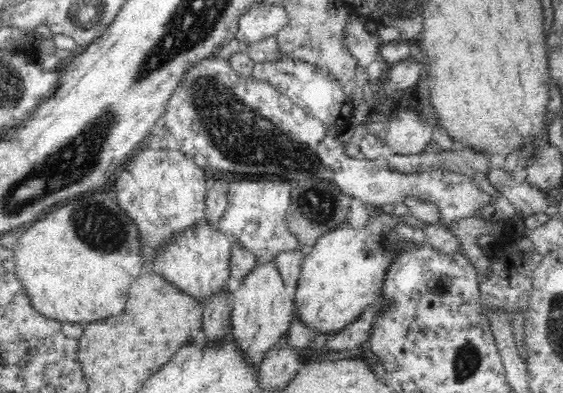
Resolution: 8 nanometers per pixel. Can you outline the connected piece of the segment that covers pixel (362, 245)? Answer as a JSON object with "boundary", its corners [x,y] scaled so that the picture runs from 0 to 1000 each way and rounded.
{"boundary":[[[668,529],[645,575],[623,575],[615,562],[572,595],[535,674],[520,758],[533,817],[579,855],[631,819],[652,779],[673,763],[694,669],[726,628],[739,628],[739,580],[728,583],[716,552],[691,552]]]}

